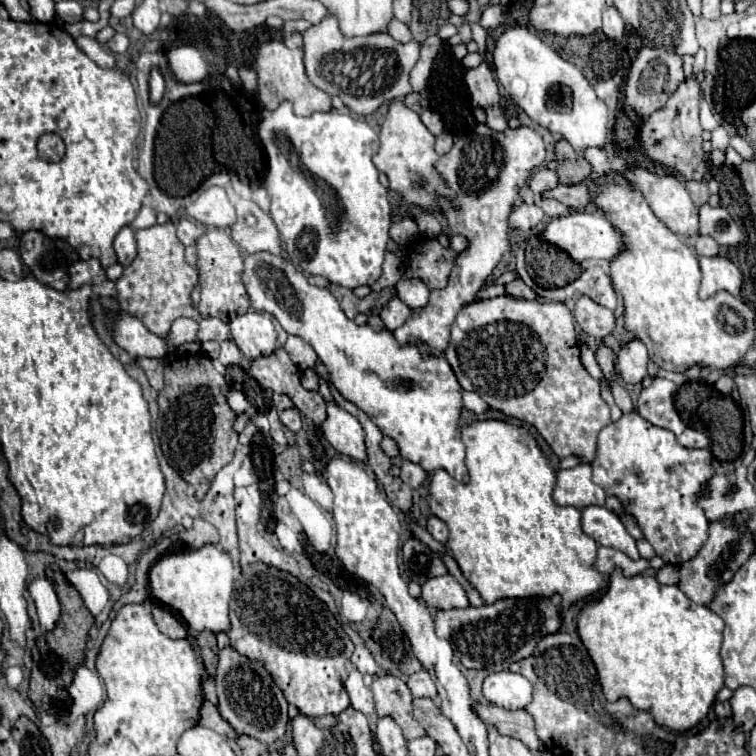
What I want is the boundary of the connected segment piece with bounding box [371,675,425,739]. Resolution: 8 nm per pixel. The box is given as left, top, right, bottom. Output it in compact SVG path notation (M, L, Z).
M395 675L377 677L373 679L371 691L375 695L377 717L391 717L401 727L405 739L415 739L425 735L425 729L411 715L413 699L405 681L401 681Z

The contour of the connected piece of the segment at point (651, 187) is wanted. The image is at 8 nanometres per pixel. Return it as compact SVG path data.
M639 167L627 169L627 171L621 173L621 175L623 175L625 179L629 179L629 181L633 181L633 183L639 187L639 191L641 191L643 197L647 199L647 203L649 203L649 207L653 209L653 213L657 215L657 219L659 219L663 225L667 225L673 233L685 235L685 237L699 233L699 209L693 205L687 189L685 189L685 185L683 185L683 181L679 181L677 177L659 177L659 175L655 175L655 173L649 173L647 169L639 169Z

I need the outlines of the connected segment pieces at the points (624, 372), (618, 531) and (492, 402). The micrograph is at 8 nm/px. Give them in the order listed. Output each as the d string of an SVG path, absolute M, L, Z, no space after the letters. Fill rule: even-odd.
M637 339L623 345L621 351L617 353L617 371L629 385L637 385L647 377L647 363L649 363L647 349Z
M599 505L585 507L581 511L581 525L585 535L589 535L597 545L615 547L625 555L629 555L631 559L639 559L635 539L627 533L621 519L607 507L599 507Z
M503 295L465 305L451 327L451 339L443 355L465 391L477 393L491 409L535 427L559 459L575 455L583 463L591 463L597 435L611 423L611 413L609 405L599 395L599 381L585 371L577 347L573 315L563 303L541 303Z

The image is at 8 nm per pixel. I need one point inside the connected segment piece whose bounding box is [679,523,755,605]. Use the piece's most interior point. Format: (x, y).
(725, 550)

